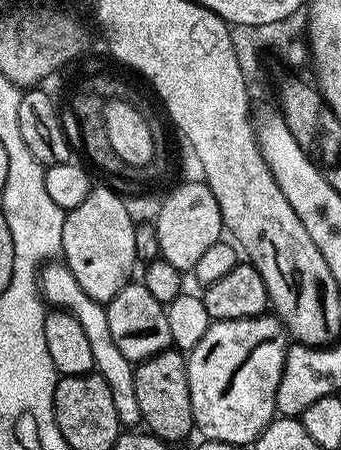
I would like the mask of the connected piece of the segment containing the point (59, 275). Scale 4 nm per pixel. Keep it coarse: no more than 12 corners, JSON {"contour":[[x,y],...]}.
{"contour":[[64,262],[41,269],[42,297],[79,318],[96,375],[126,429],[141,424],[135,364],[111,338],[106,305]]}

